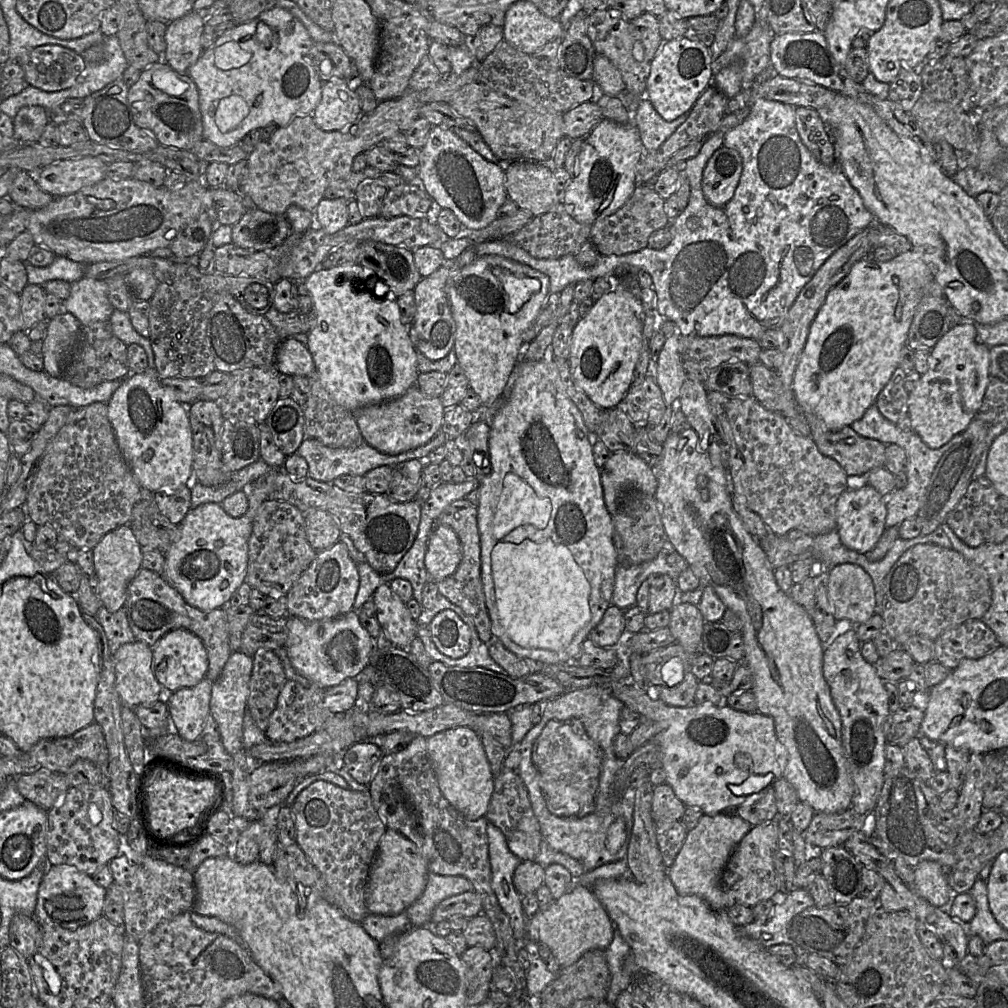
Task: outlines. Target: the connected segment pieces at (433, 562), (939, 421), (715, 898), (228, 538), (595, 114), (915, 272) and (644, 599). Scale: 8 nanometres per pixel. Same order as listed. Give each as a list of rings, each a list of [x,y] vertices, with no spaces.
[[[436,526],[429,537],[425,555],[425,567],[430,579],[440,582],[451,576],[461,559],[462,546],[456,532],[449,526]]]
[[[971,321],[952,326],[930,350],[928,370],[921,375],[916,387],[909,393],[907,414],[921,440],[931,449],[937,449],[963,432],[979,410],[989,382],[989,348],[983,344]]]
[[[736,813],[703,814],[697,825],[687,832],[673,864],[667,869],[677,892],[681,895],[697,895],[713,909],[727,909],[727,896],[721,885],[722,874],[733,850],[751,827]]]
[[[209,502],[191,508],[177,525],[180,527],[180,536],[164,554],[163,577],[188,604],[204,611],[224,608],[233,593],[245,582],[248,566],[248,541],[256,514],[246,512],[241,517],[233,518],[224,511],[220,503]]]
[[[594,101],[585,102],[563,113],[564,135],[572,140],[585,138],[604,119]]]
[[[912,247],[909,251],[898,254],[887,262],[864,258],[856,262],[851,267],[846,277],[828,292],[823,305],[810,326],[807,340],[797,364],[791,386],[794,397],[800,408],[816,415],[828,429],[840,430],[845,426],[850,426],[854,421],[860,419],[865,411],[875,403],[878,394],[889,381],[894,370],[898,367],[900,351],[906,345],[906,339],[916,308],[922,297],[930,290],[930,285],[932,285],[934,278],[929,267],[923,261],[923,254],[924,250],[922,250],[922,248]]]
[[[655,574],[649,576],[637,591],[636,606],[645,615],[670,611],[678,598],[675,581],[669,576]]]

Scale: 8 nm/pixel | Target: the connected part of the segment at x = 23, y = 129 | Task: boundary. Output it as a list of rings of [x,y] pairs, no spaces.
[[[26,106],[12,120],[15,139],[39,142],[45,126],[49,123],[49,111],[41,106]]]

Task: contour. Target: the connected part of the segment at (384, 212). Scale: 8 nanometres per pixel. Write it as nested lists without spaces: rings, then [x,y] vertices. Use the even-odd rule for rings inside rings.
[[[404,182],[388,189],[379,216],[383,218],[425,217],[432,201],[425,189],[422,190],[416,185]]]

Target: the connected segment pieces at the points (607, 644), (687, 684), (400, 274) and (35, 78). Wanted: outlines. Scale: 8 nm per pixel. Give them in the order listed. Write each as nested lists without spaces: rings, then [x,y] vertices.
[[[611,604],[587,639],[591,639],[596,646],[602,648],[615,648],[626,636],[628,635],[625,631],[624,610]]]
[[[691,668],[684,670],[683,679],[673,685],[666,685],[662,677],[662,684],[649,687],[646,691],[650,698],[660,699],[664,703],[674,707],[686,707],[694,702],[695,693],[698,685],[697,678],[690,671]]]
[[[361,242],[361,254],[357,262],[374,272],[373,278],[384,282],[389,290],[383,300],[396,300],[414,289],[423,278],[414,262],[413,251],[390,244]]]
[[[43,45],[22,51],[16,62],[24,70],[26,83],[46,92],[72,87],[85,68],[82,54],[59,45]]]

